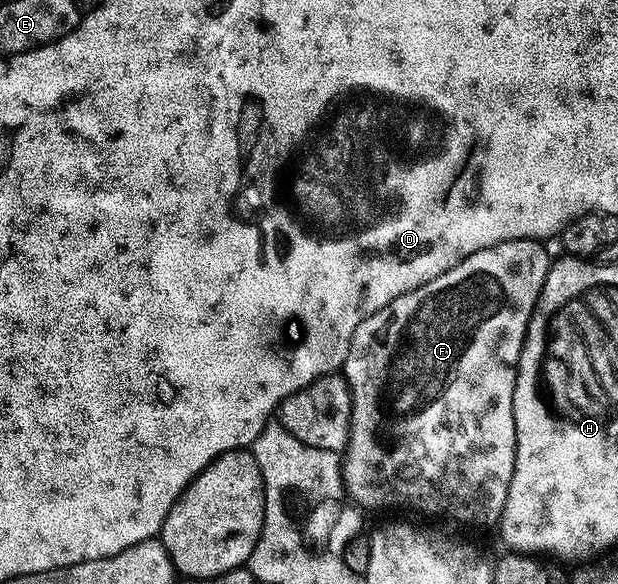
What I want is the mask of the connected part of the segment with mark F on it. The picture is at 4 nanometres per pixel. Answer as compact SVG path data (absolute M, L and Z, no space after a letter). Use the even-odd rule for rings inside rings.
M529 239L502 241L493 247L485 247L485 251L469 255L464 261L457 263L457 267L445 271L445 275L437 275L437 279L393 299L384 309L369 315L369 319L365 319L357 327L357 331L353 331L353 339L349 343L341 370L341 376L351 393L351 428L347 432L347 444L341 453L341 474L346 496L360 510L412 509L415 513L444 513L463 525L498 526L515 470L515 368L519 365L529 319L551 269L553 257L552 254L547 254L547 247L542 241Z

